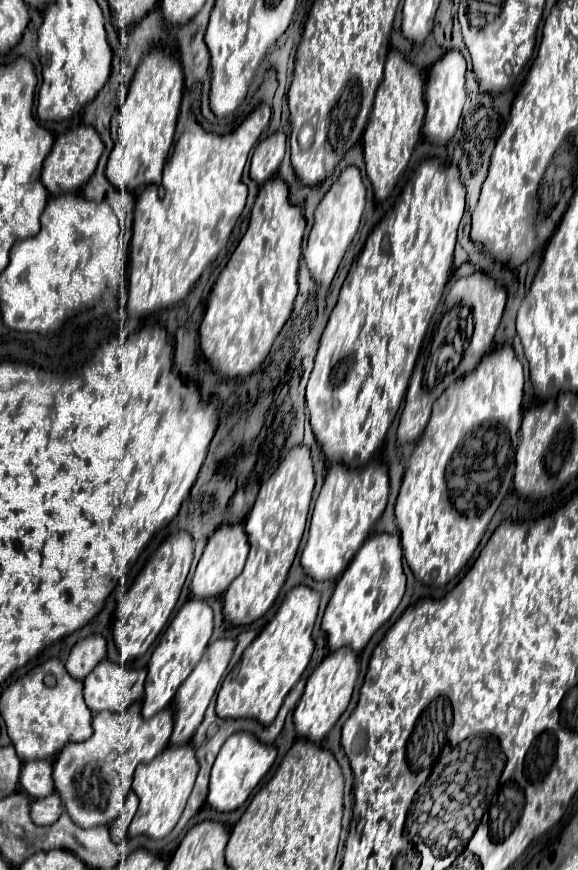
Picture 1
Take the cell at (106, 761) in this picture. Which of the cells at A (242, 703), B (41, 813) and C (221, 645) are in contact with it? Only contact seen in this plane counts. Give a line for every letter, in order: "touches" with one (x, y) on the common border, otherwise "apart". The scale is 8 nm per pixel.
A: apart
B: touches (60, 799)
C: touches (173, 725)

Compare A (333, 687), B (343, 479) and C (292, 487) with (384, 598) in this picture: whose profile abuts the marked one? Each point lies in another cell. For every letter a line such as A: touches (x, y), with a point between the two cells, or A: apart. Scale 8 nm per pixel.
A: touches (347, 646)
B: touches (354, 556)
C: apart

